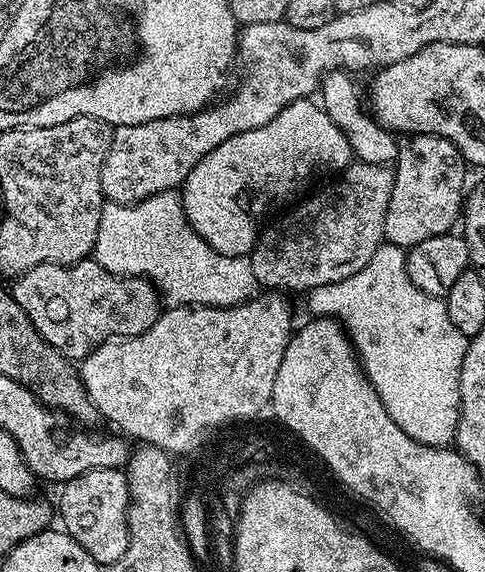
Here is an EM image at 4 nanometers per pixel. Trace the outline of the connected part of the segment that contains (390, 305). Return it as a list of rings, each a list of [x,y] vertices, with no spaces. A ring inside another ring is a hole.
[[[384,243],[377,250],[377,254],[373,254],[373,258],[370,262],[361,270],[357,270],[357,274],[353,274],[341,282],[333,282],[332,284],[312,288],[306,299],[307,298],[307,304],[315,311],[312,313],[314,313],[316,317],[338,320],[339,323],[343,325],[347,335],[351,337],[352,344],[355,345],[355,351],[360,364],[363,365],[367,377],[371,380],[371,385],[377,390],[377,394],[381,398],[385,410],[393,418],[393,422],[397,422],[397,426],[401,426],[401,430],[405,430],[405,434],[409,434],[409,438],[421,442],[428,448],[447,448],[448,445],[454,441],[455,431],[458,426],[459,375],[461,374],[462,359],[465,358],[469,337],[465,334],[461,334],[461,330],[457,330],[457,326],[453,326],[453,322],[449,319],[449,314],[447,313],[447,305],[444,297],[430,296],[429,294],[425,294],[425,290],[413,286],[413,282],[407,273],[407,257],[404,249],[399,248],[395,244]]]

